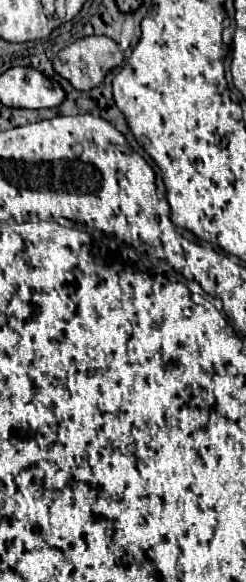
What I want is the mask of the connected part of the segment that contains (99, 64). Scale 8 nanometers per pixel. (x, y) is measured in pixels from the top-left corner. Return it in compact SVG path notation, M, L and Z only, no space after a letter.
M87 36L63 48L53 60L53 70L69 80L75 90L91 90L121 62L123 54L115 40L107 36Z

